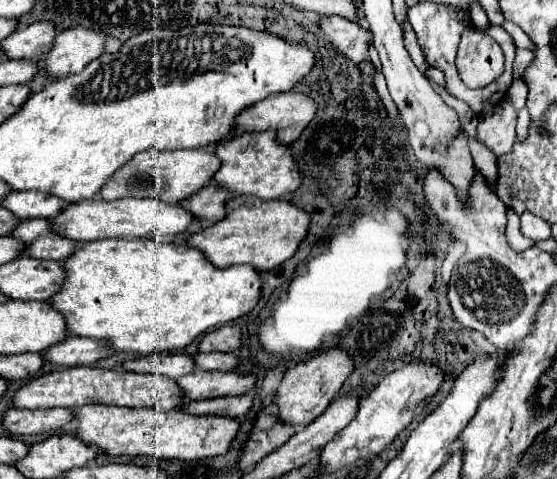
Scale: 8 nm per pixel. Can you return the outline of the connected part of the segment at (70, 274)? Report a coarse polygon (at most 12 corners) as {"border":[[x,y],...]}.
{"border":[[144,238],[80,244],[48,304],[142,356],[248,314],[252,266]]}

